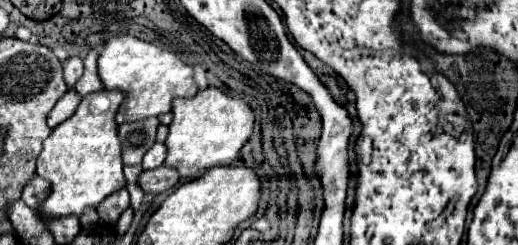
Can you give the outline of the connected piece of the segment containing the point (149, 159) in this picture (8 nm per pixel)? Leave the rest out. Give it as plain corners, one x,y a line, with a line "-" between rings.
156,143
146,155
144,155
144,161
142,161
142,167
148,171
148,169
158,169
164,165
164,159
166,159
166,147
164,143

